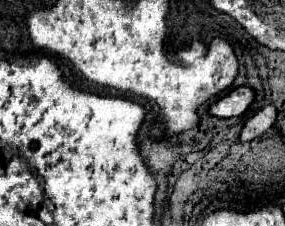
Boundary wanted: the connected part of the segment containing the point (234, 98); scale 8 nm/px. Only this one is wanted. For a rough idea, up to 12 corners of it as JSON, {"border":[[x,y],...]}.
{"border":[[240,86],[212,104],[218,118],[242,116],[256,92]]}

